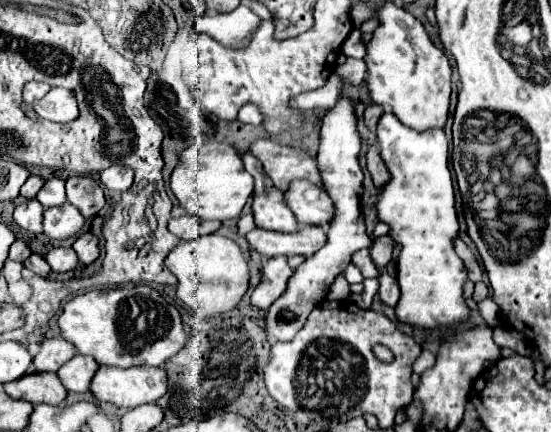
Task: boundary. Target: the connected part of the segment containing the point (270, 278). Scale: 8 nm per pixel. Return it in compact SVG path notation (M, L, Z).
M284 256L268 260L262 268L262 280L250 296L252 304L256 308L268 312L268 308L274 304L274 300L278 300L284 294L286 282L290 276L292 276L292 268L288 266Z

